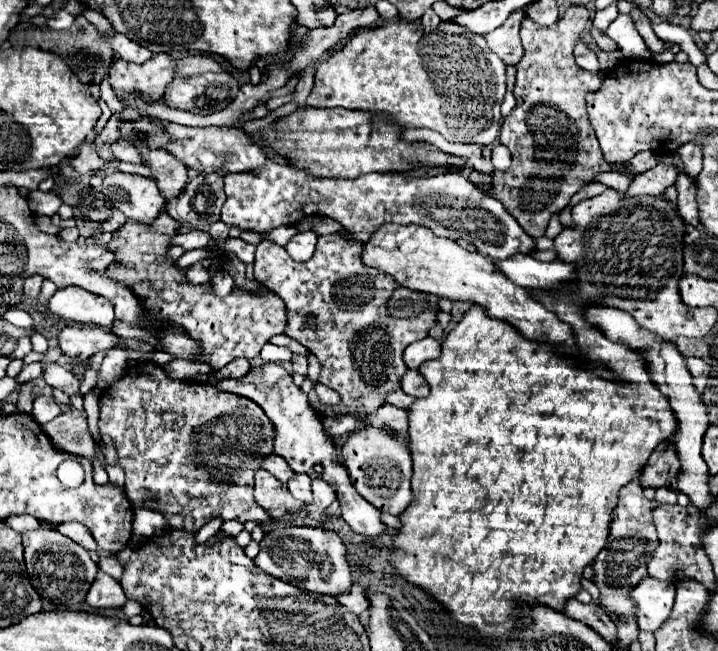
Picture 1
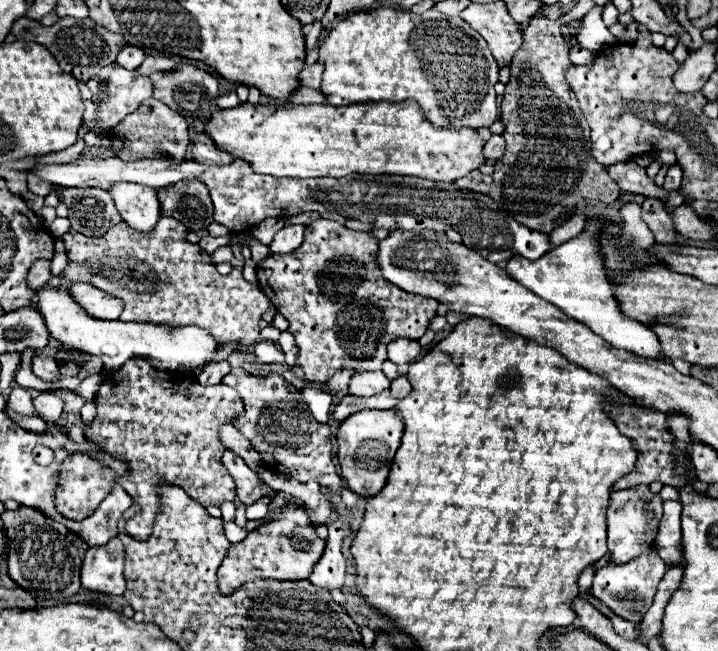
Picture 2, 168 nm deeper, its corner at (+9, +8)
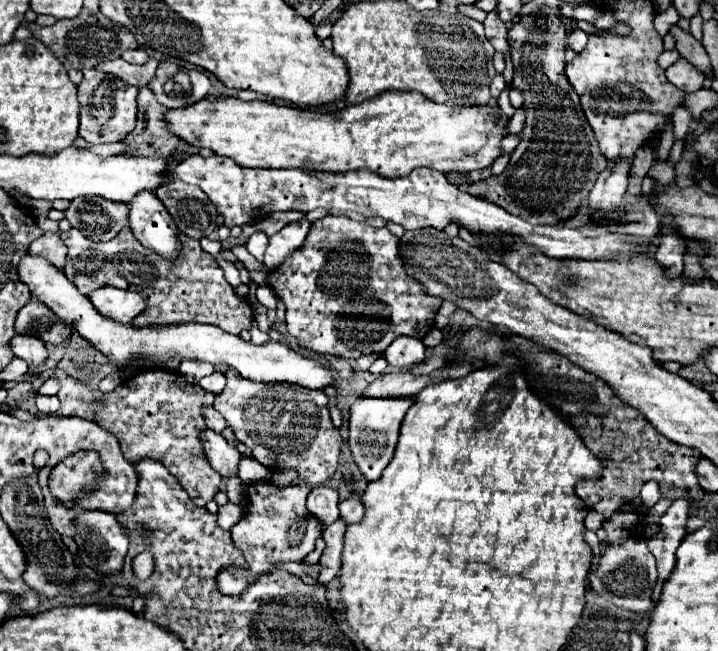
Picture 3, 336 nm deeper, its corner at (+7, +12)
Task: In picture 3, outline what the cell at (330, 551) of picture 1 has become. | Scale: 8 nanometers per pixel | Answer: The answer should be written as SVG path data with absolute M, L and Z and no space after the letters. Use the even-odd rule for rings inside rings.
M271 482L247 486L249 508L245 516L231 528L233 544L245 556L247 568L223 568L217 574L217 588L221 594L237 596L253 580L269 570L275 570L279 562L303 562L305 556L315 550L315 540L321 536L321 526L305 508L307 494L309 488L305 482L287 486L283 490L277 490Z

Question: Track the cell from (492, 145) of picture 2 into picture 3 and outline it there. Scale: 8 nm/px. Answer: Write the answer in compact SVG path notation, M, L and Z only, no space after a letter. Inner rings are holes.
M519 108L513 118L509 120L509 124L505 126L505 134L519 134L523 130L523 110Z

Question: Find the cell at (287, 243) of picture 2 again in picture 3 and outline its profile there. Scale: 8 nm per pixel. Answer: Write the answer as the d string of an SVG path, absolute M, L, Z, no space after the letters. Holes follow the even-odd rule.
M303 218L299 222L287 224L277 234L273 234L269 238L269 246L265 252L265 266L269 270L277 268L287 258L287 254L291 254L295 248L299 248L299 244L303 244L309 228L311 228L311 222Z

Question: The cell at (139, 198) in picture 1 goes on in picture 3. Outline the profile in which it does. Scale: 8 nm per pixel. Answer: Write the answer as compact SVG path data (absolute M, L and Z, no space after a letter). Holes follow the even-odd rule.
M143 190L129 202L129 228L143 246L159 252L159 256L179 254L179 230L155 192Z

